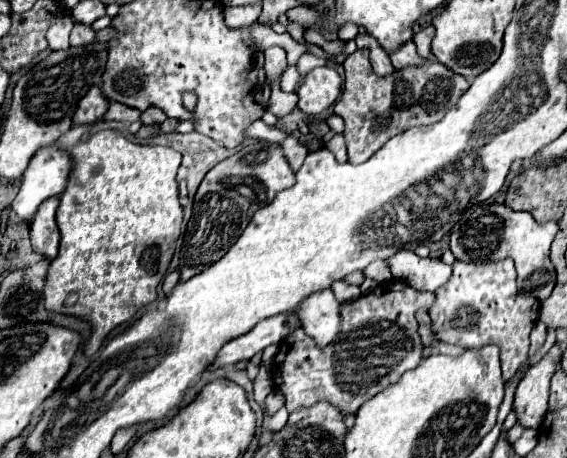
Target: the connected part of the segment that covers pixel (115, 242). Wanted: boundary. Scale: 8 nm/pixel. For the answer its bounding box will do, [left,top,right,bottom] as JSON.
[44,129,182,355]

